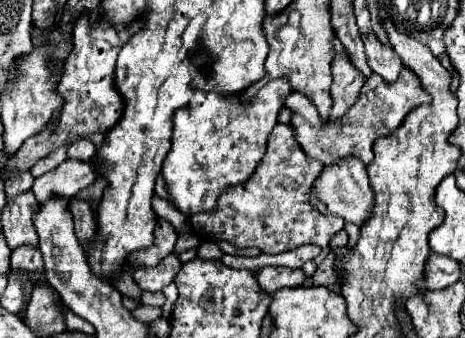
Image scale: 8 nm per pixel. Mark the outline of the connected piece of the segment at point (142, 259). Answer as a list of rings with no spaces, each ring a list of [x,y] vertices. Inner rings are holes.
[[[157,218],[155,228],[155,242],[147,250],[139,250],[129,256],[129,264],[133,266],[155,266],[159,260],[163,260],[169,252],[173,252],[177,242],[177,234],[165,220]]]

